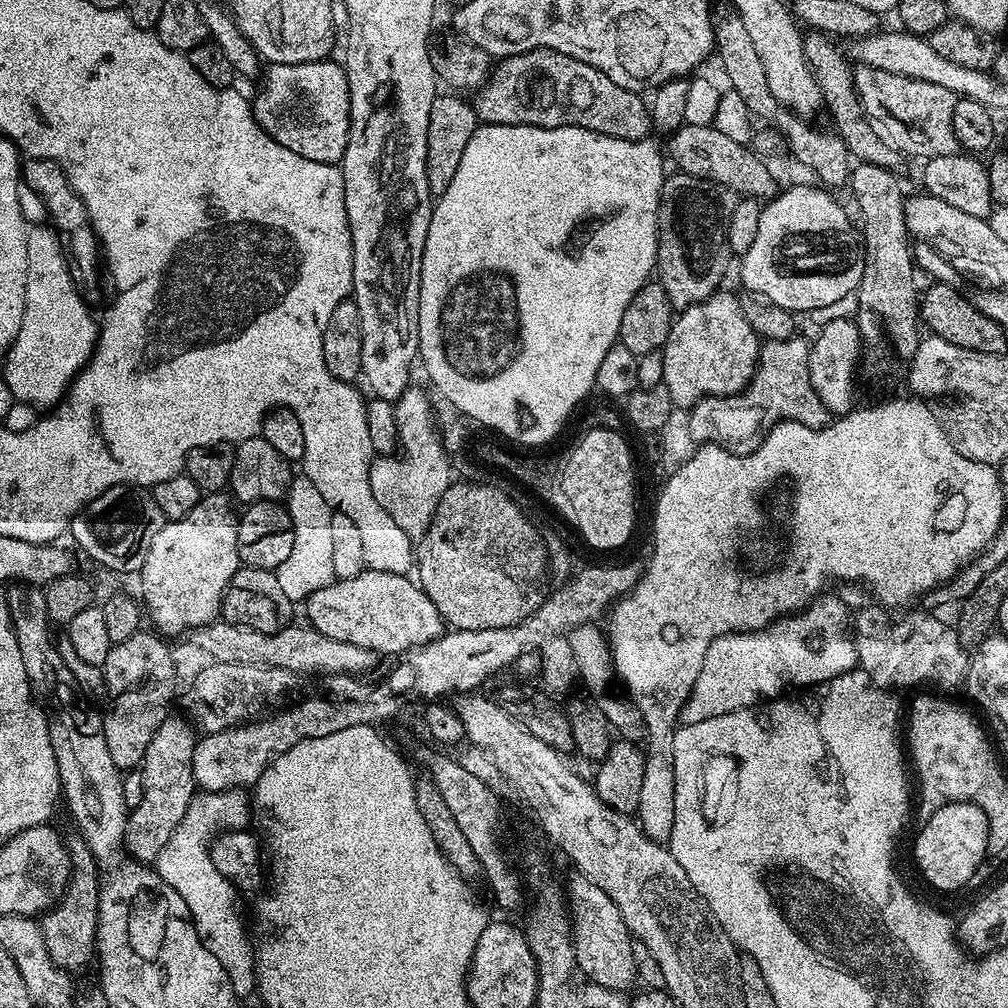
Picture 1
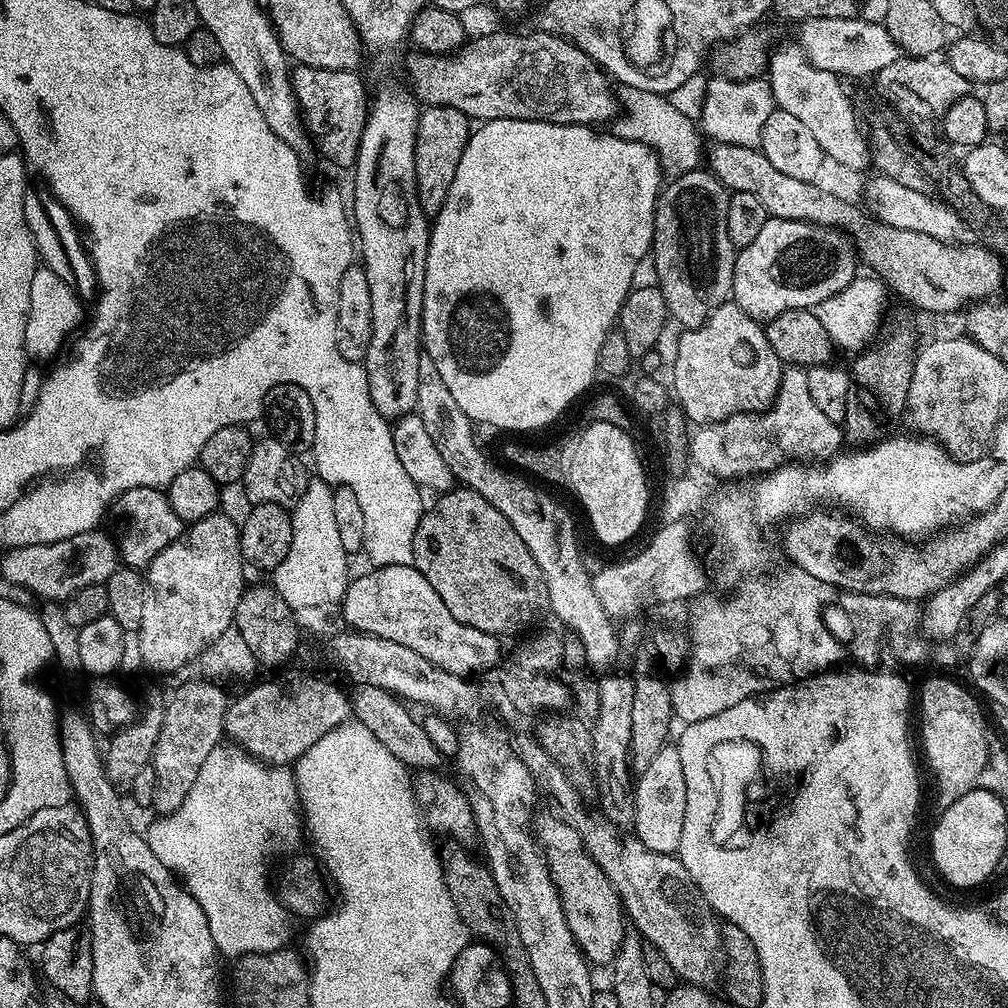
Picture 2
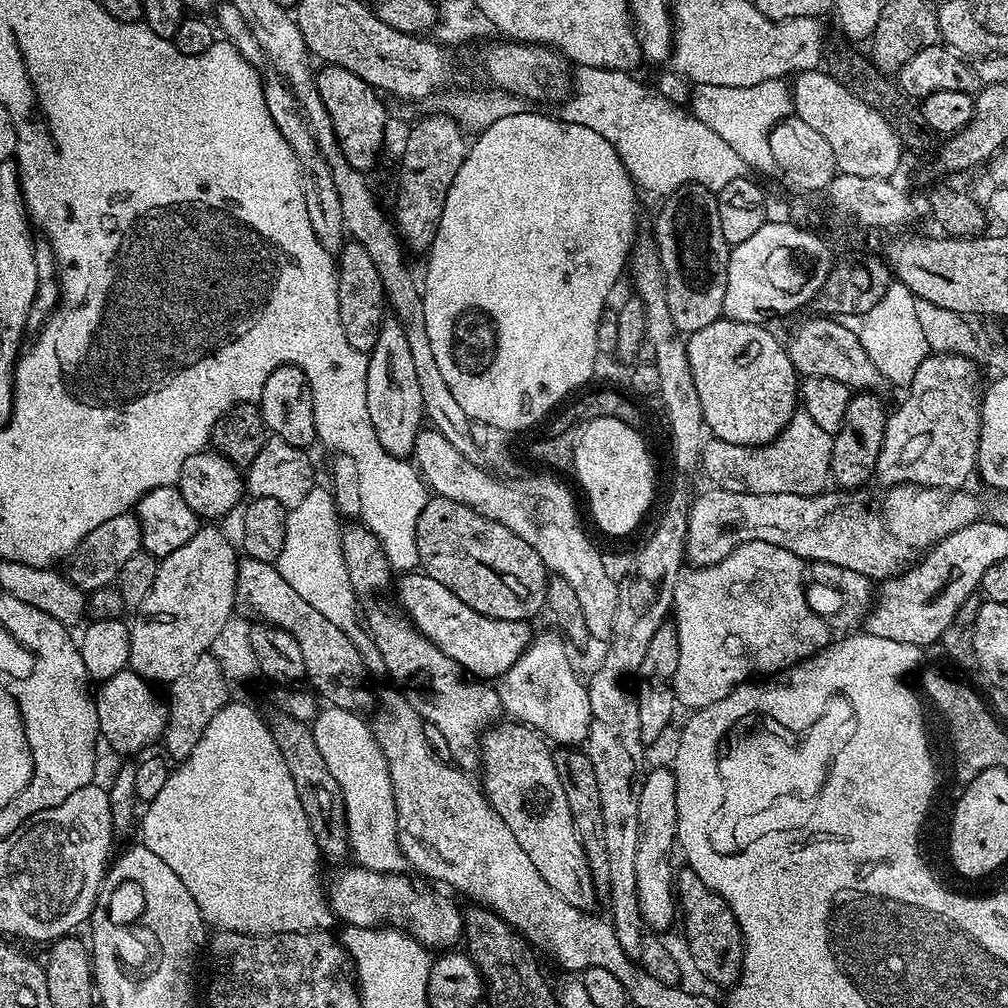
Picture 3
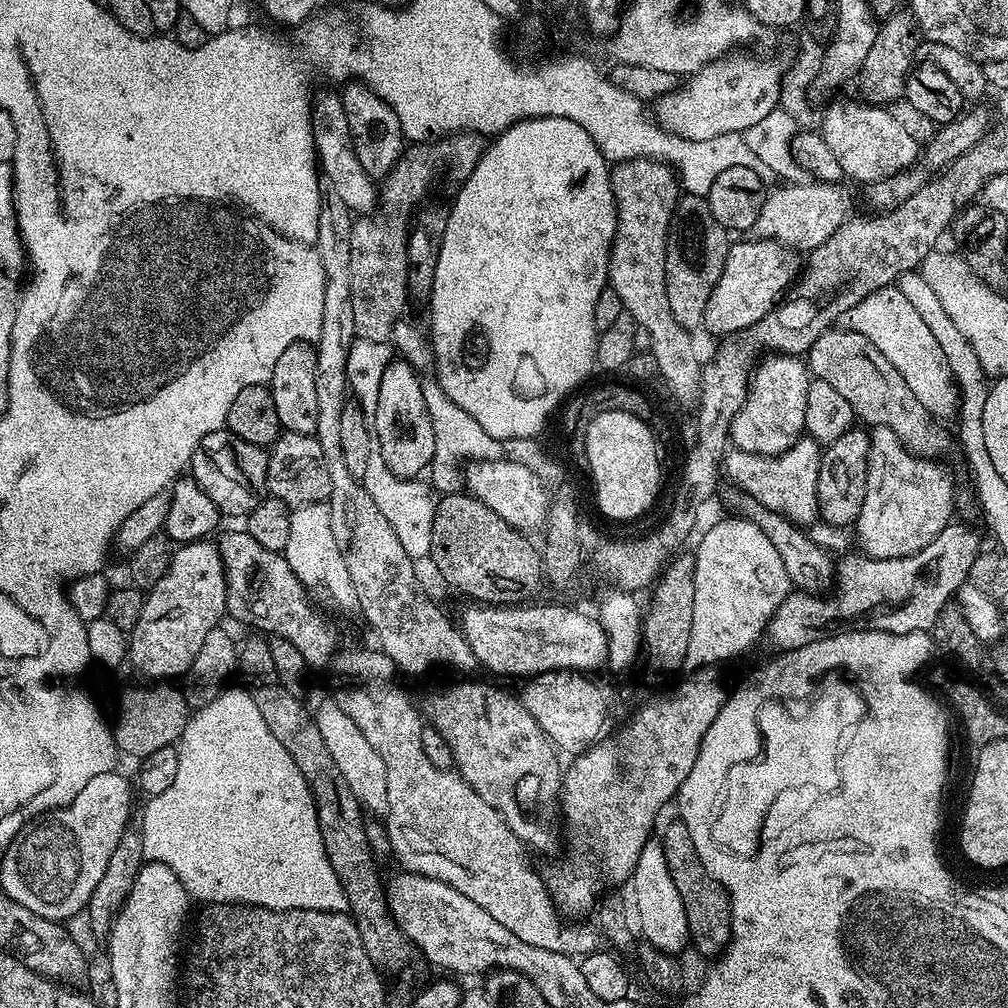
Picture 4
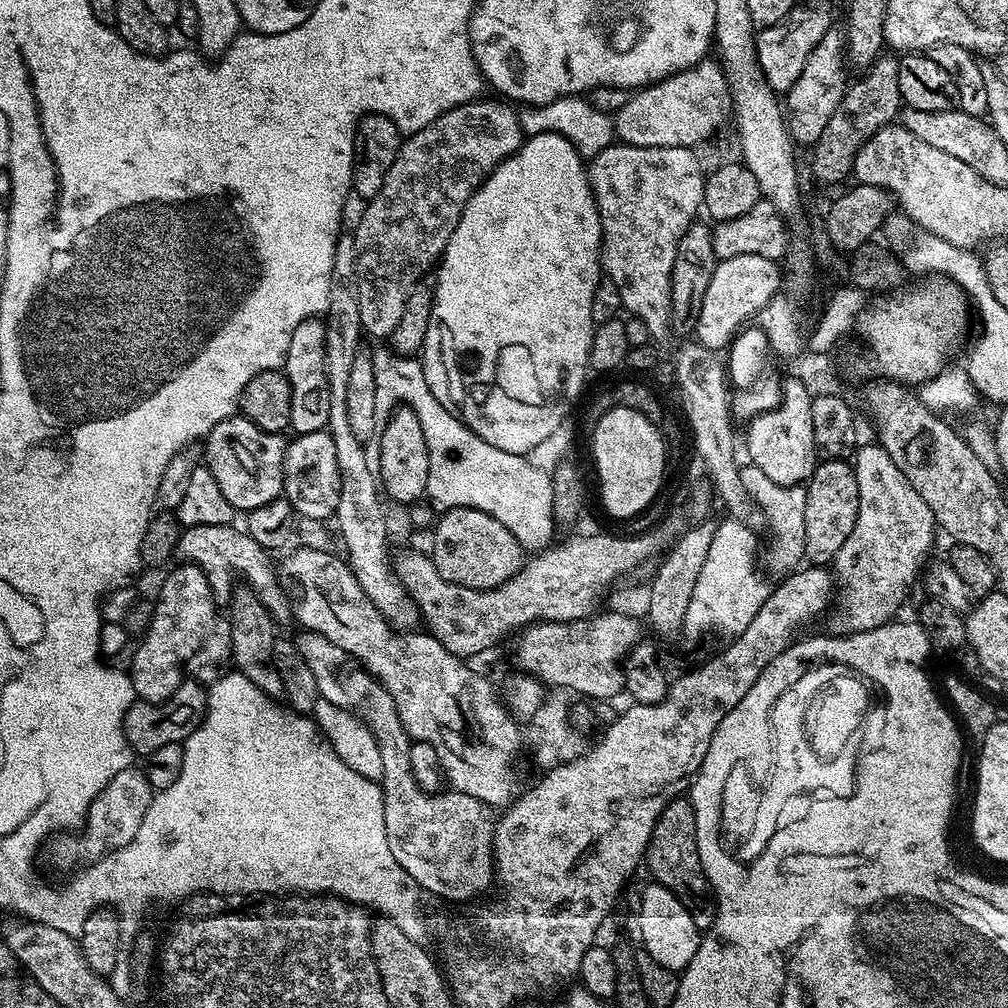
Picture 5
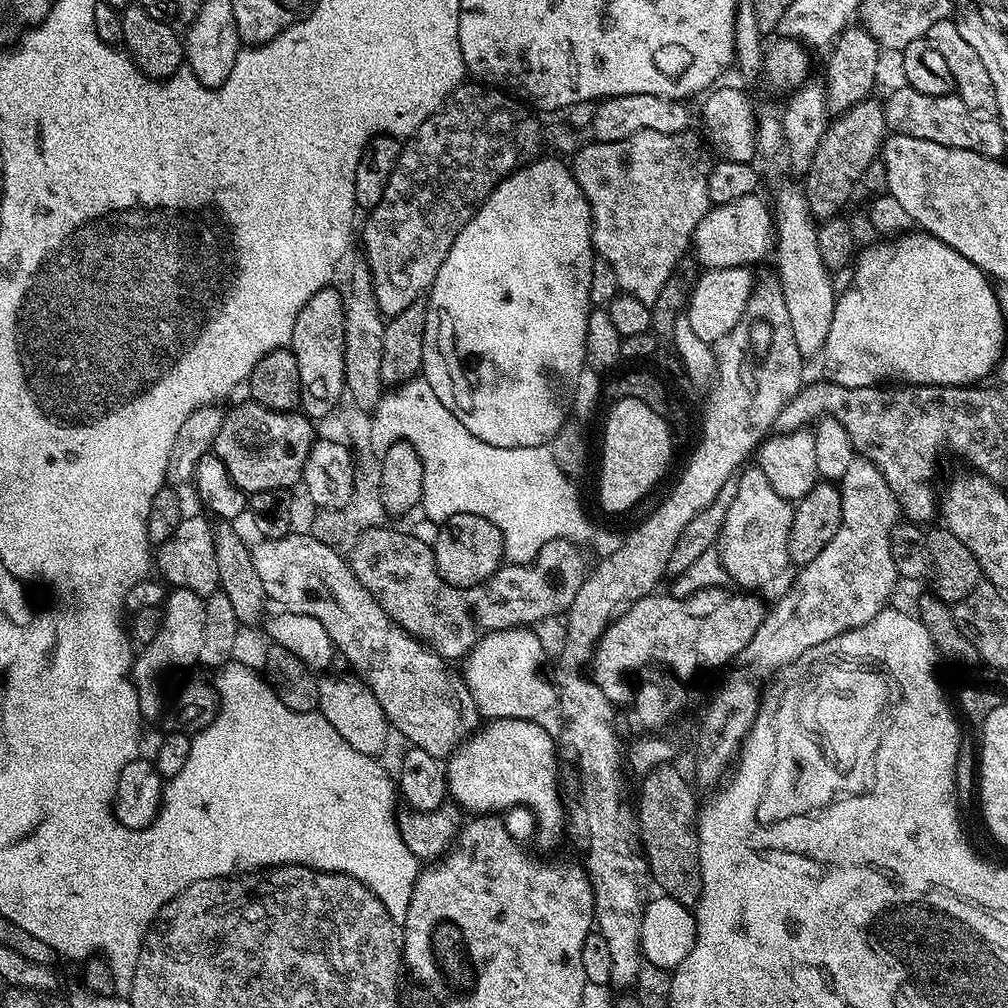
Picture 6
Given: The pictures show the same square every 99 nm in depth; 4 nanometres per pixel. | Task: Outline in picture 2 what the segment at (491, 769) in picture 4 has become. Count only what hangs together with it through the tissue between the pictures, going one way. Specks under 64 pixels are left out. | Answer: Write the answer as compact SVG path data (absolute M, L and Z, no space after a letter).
M551 815L535 817L534 837L560 896L570 934L574 934L576 944L589 965L611 965L616 959L616 951L626 931L624 905L621 904L614 886L594 862L594 858L590 858L578 832L559 815Z

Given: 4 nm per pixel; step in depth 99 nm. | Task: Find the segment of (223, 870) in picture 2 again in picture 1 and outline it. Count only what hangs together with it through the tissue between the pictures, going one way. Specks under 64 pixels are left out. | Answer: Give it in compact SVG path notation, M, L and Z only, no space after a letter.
M229 790L227 792L201 791L193 796L182 822L178 822L178 830L170 834L170 842L162 846L162 854L154 861L154 870L182 894L182 902L192 915L192 923L196 925L198 934L222 962L222 970L236 987L237 993L252 992L256 987L256 958L254 944L250 939L250 928L244 925L244 916L240 913L240 904L236 901L238 889L236 885L218 870L212 861L210 841L217 834L229 830L244 830L250 824L250 796L244 790Z

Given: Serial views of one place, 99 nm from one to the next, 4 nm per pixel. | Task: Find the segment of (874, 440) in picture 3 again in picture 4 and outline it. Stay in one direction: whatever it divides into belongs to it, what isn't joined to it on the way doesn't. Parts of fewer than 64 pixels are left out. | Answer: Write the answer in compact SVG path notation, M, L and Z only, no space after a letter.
M854 426L842 438L823 449L818 470L816 506L818 516L825 525L844 530L848 524L855 525L866 498L866 470L868 469L869 433L863 427Z

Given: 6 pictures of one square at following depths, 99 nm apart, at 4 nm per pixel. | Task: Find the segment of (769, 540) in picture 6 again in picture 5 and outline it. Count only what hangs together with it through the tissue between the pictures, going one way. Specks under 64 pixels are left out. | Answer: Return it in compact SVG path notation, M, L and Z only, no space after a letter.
M751 462L745 463L739 471L747 494L764 515L766 532L772 535L772 541L769 542L768 549L765 552L763 549L762 552L763 567L769 573L772 571L776 578L783 578L789 572L794 572L801 567L802 561L805 559L806 494L804 488L784 486L774 482L771 478L766 478L766 474L762 474L762 470Z

